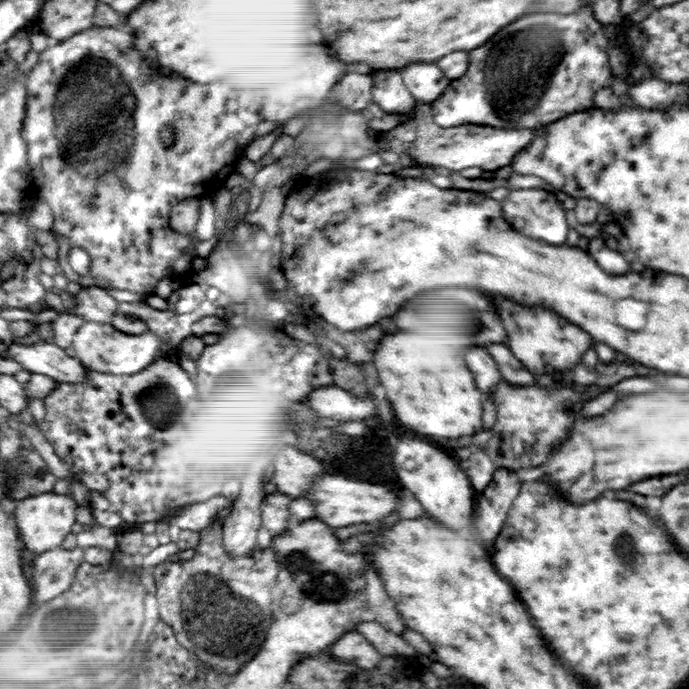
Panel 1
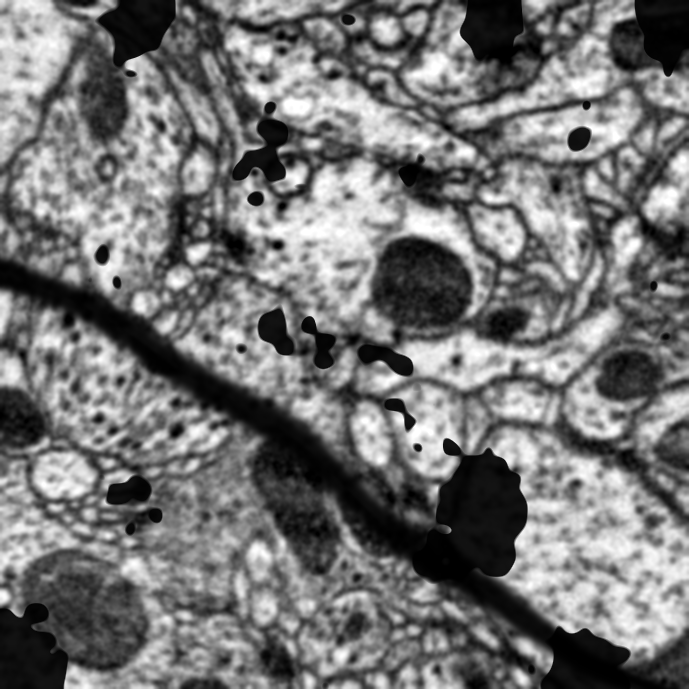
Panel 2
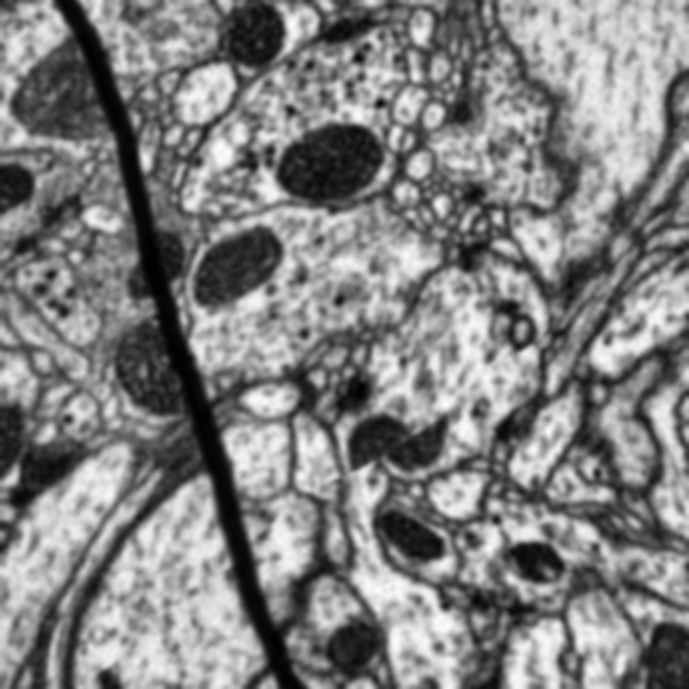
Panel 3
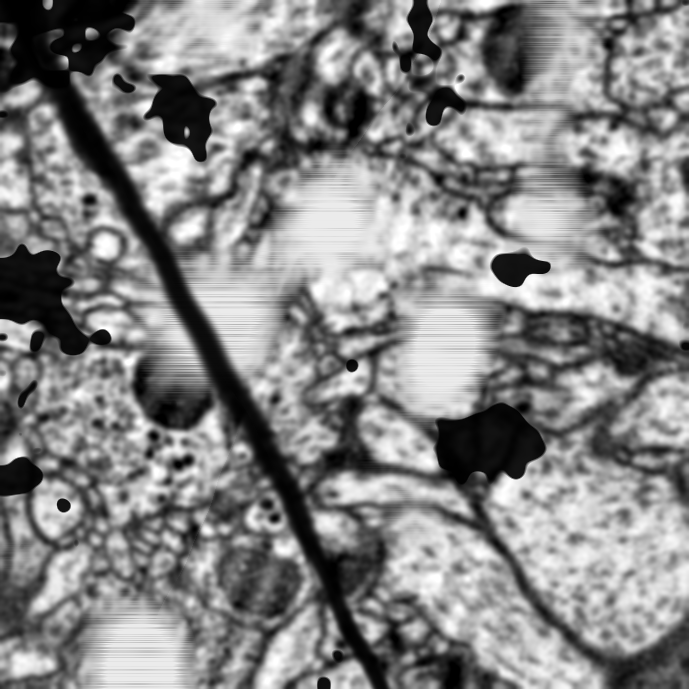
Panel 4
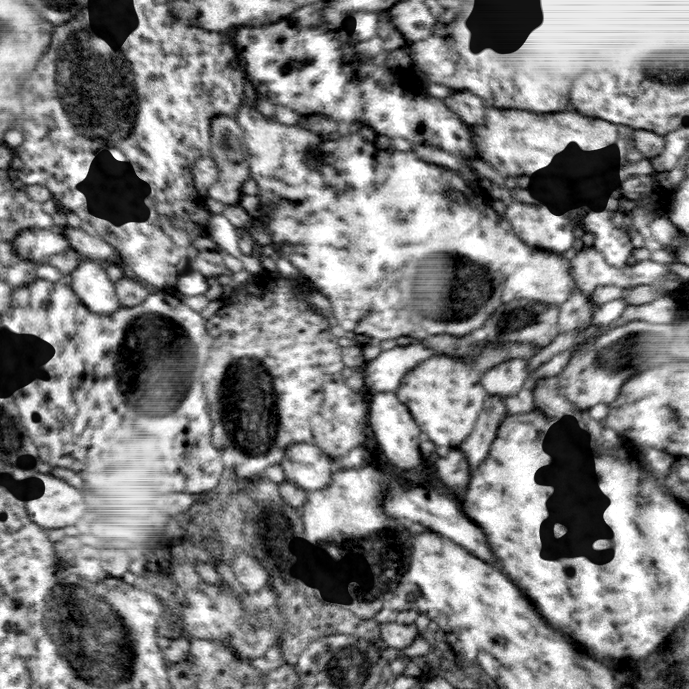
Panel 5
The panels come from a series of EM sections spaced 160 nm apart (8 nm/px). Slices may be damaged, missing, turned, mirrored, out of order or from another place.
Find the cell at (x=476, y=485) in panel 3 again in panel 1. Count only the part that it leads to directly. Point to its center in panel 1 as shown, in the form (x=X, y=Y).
(x=538, y=215)

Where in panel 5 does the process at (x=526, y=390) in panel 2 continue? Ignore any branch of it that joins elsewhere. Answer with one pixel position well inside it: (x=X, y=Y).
(x=508, y=378)

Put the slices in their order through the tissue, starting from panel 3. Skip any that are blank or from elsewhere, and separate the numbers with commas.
3, 2, 5, 4, 1

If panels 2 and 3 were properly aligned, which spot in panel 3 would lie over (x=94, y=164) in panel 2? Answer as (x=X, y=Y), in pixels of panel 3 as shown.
(x=511, y=119)

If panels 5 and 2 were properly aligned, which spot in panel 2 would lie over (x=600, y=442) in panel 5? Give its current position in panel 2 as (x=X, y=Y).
(x=596, y=482)

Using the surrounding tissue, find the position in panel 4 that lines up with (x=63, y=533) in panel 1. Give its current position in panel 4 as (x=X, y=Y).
(x=64, y=533)

